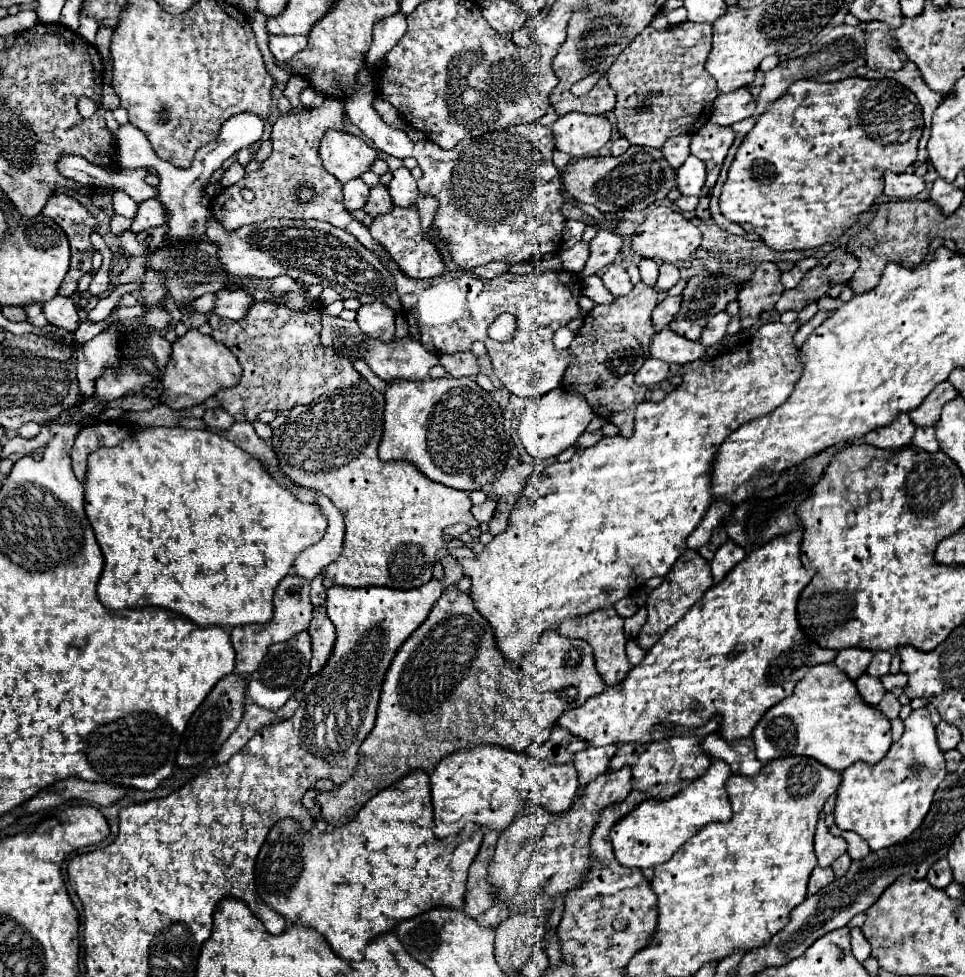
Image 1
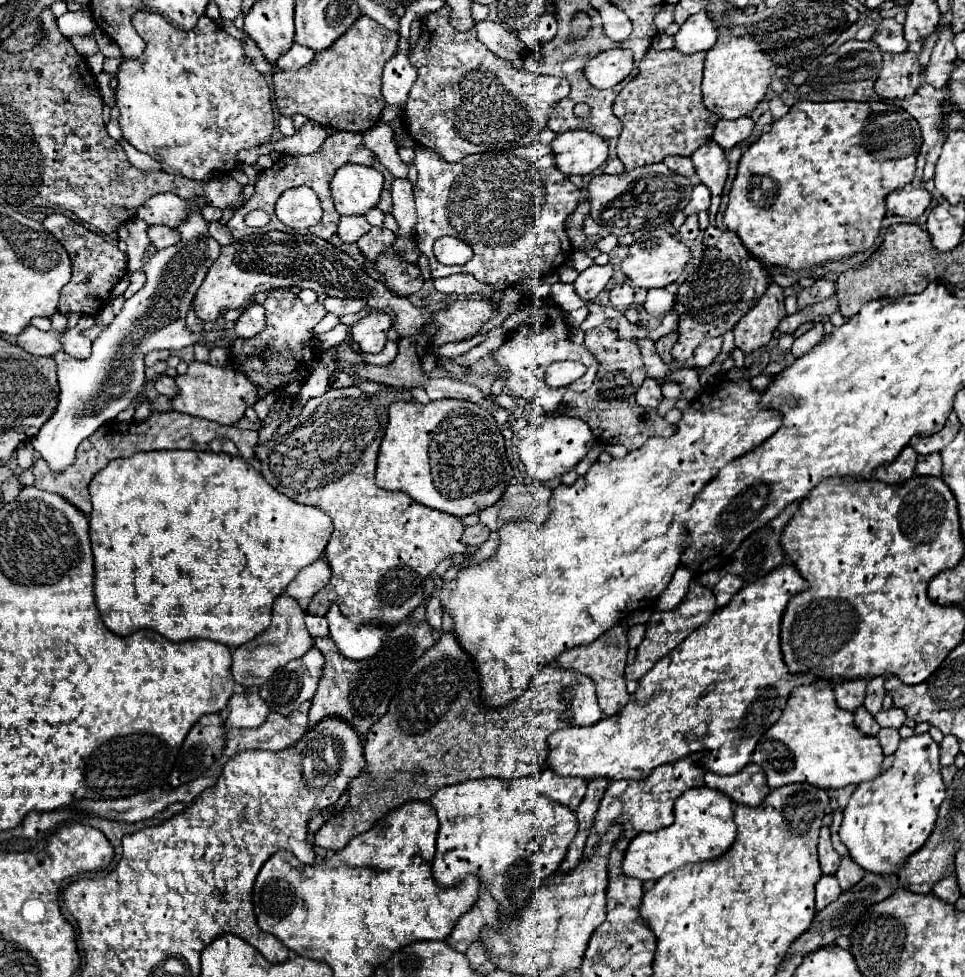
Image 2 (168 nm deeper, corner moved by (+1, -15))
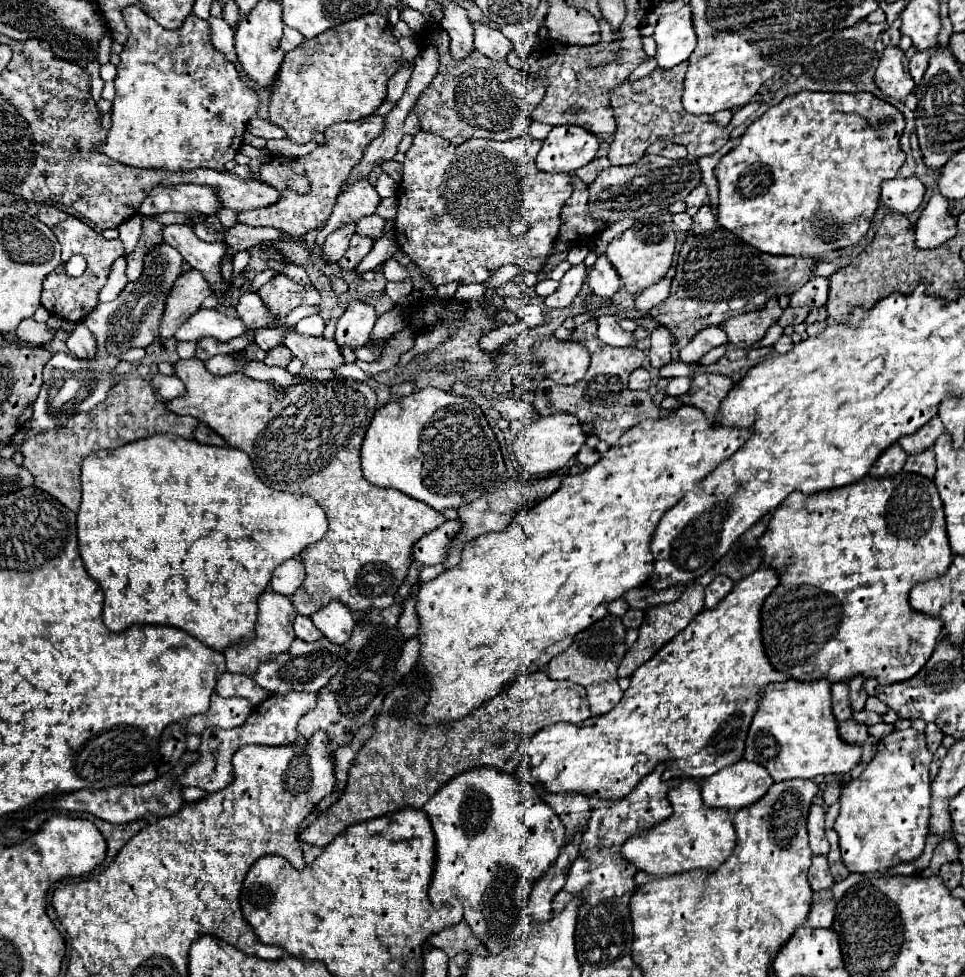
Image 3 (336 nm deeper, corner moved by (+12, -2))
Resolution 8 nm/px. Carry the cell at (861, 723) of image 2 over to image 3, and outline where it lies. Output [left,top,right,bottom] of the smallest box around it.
[838,721,868,745]

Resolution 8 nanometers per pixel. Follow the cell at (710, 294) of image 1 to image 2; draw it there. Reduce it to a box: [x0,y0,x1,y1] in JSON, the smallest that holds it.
[671,220,769,362]

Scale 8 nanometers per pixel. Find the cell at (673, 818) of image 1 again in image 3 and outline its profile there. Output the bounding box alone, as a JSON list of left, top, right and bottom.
[622,779,736,877]

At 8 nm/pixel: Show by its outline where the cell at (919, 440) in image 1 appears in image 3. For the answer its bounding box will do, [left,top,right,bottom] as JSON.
[904,449,936,479]

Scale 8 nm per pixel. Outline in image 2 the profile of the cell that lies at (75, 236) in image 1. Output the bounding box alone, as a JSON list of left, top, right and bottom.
[43,214,127,314]

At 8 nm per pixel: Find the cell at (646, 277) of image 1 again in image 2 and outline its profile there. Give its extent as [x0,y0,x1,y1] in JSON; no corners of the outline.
[643,288,675,316]

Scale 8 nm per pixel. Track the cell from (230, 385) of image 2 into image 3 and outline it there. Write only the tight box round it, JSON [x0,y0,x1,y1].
[164,359,444,615]

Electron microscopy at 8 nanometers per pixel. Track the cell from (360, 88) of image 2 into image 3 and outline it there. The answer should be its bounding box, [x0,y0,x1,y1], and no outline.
[270,13,400,145]

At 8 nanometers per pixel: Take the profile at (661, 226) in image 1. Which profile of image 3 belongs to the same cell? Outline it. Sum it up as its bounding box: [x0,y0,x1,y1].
[606,217,676,295]

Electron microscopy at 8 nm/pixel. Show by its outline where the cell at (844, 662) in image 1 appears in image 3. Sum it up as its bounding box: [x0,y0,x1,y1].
[832,683,852,721]

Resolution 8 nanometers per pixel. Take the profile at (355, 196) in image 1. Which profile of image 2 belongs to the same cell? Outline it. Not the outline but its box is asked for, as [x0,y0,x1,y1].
[337,216,371,242]

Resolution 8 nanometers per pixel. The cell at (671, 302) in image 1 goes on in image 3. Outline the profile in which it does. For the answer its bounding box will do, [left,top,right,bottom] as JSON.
[648,327,672,369]

